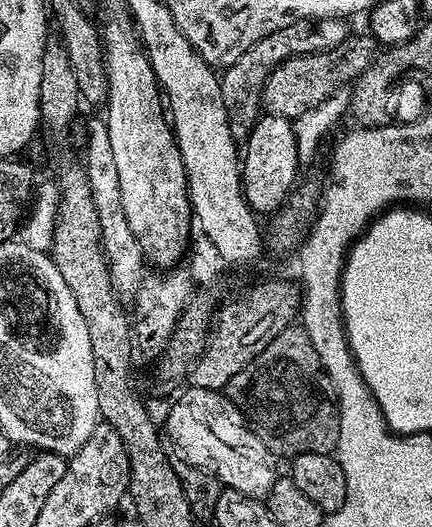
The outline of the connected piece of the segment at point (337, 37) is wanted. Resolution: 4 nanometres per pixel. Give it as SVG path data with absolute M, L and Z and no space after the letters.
M328 18L327 20L297 20L294 24L284 26L248 46L232 66L228 66L221 73L220 79L223 90L224 106L227 108L231 134L235 138L245 138L250 135L254 121L260 115L260 97L262 87L272 74L277 64L283 64L293 56L303 56L309 52L322 52L325 48L336 46L344 42L344 38L352 35L352 28L349 28L347 21L342 18Z

